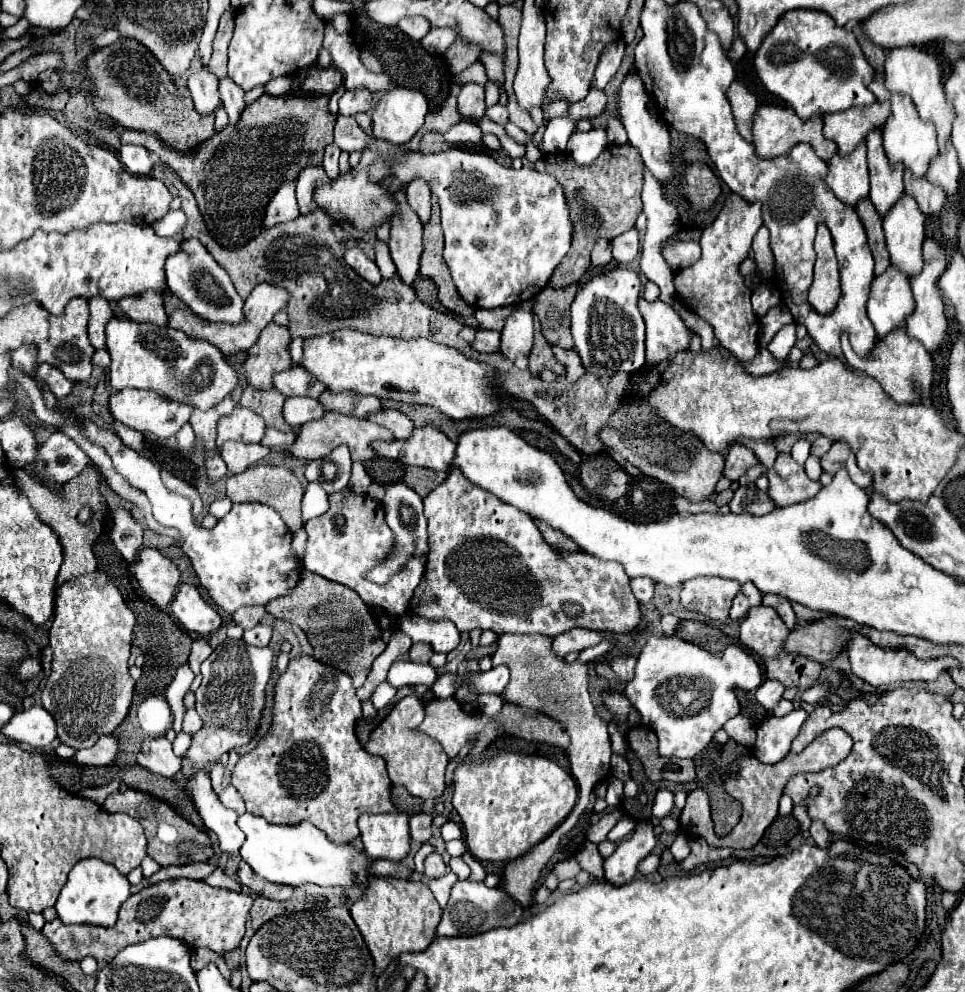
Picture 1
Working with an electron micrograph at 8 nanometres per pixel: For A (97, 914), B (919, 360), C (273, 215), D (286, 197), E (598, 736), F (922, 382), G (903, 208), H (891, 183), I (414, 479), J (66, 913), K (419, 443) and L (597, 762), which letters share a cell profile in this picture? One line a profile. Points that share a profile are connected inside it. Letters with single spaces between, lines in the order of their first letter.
A J
B F
C D
E L
G
H
I
K

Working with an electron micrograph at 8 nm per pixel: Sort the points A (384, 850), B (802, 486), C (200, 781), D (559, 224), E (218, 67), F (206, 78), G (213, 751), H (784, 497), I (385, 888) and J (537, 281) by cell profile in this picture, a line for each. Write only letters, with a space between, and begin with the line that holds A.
A
B H
C
D J
E
F
G
I

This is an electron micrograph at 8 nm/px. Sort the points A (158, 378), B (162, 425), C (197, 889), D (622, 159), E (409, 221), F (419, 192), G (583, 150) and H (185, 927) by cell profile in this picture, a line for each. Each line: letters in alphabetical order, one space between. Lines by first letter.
A
B
C H
D
E
F
G

